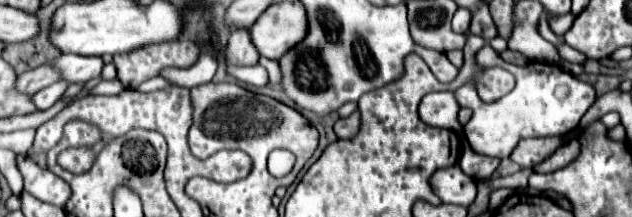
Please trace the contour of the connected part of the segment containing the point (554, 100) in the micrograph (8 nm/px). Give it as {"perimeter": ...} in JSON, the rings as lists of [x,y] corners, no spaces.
{"perimeter":[[[488,44],[476,54],[476,66],[486,68],[504,68],[514,74],[516,86],[510,94],[502,96],[500,100],[486,104],[476,94],[476,86],[472,82],[466,82],[460,86],[454,96],[460,106],[466,106],[472,110],[470,122],[464,126],[464,134],[472,146],[474,152],[494,156],[494,158],[508,158],[516,144],[524,138],[534,136],[564,136],[580,124],[580,118],[586,114],[586,110],[596,100],[596,92],[592,84],[582,82],[580,78],[572,76],[570,72],[562,70],[558,64],[548,62],[528,62],[526,66],[504,62],[496,50],[492,50]]]}

